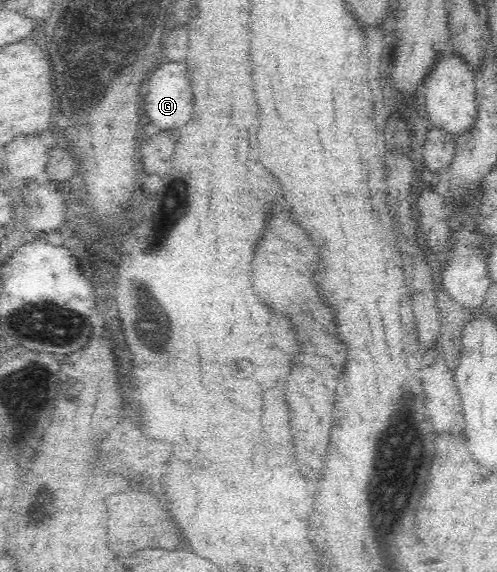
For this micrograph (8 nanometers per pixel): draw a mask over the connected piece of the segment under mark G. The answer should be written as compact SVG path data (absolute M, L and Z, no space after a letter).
M166 62L158 64L148 79L148 89L143 91L142 106L146 117L150 119L150 127L158 127L160 131L180 129L190 121L192 115L192 90L190 76L184 62Z

